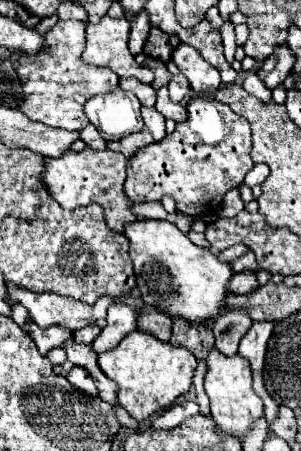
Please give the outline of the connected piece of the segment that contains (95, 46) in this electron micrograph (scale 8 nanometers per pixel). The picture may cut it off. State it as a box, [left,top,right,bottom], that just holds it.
[83,16,153,84]

